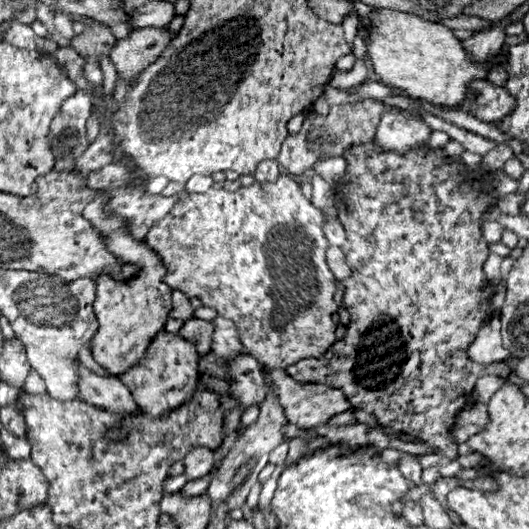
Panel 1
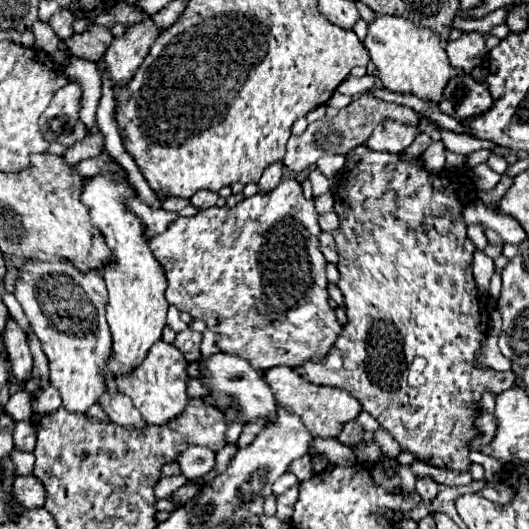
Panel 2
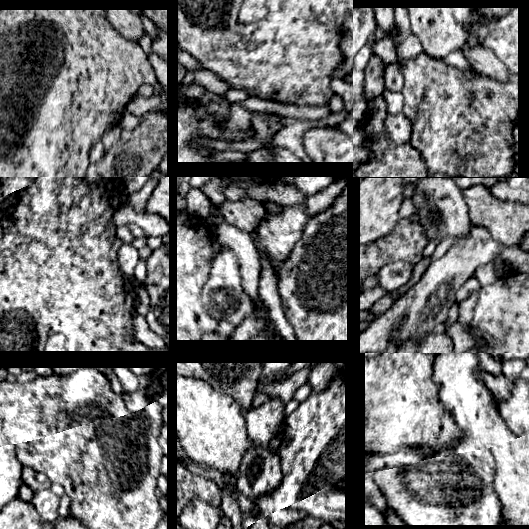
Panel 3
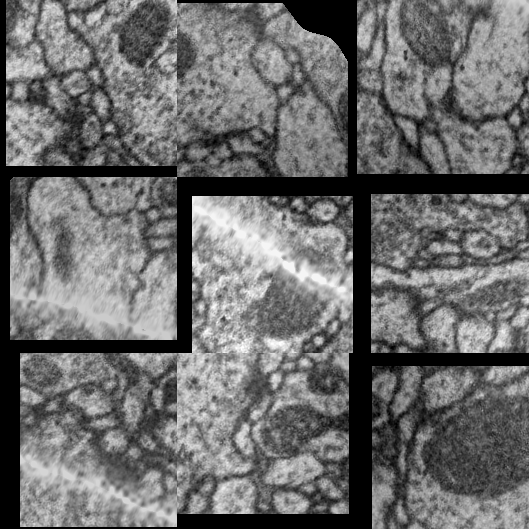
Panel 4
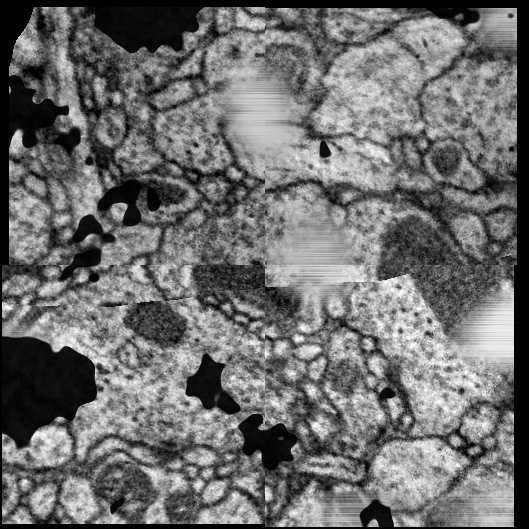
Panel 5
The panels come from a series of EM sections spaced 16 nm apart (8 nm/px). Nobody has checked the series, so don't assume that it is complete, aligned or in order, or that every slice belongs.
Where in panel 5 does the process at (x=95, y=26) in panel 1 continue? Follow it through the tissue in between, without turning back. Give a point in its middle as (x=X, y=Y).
(x=500, y=223)

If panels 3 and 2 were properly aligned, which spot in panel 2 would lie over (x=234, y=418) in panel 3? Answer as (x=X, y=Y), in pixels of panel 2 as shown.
(x=434, y=49)

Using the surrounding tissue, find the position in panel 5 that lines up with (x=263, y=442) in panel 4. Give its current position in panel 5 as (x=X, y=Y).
(x=108, y=463)

